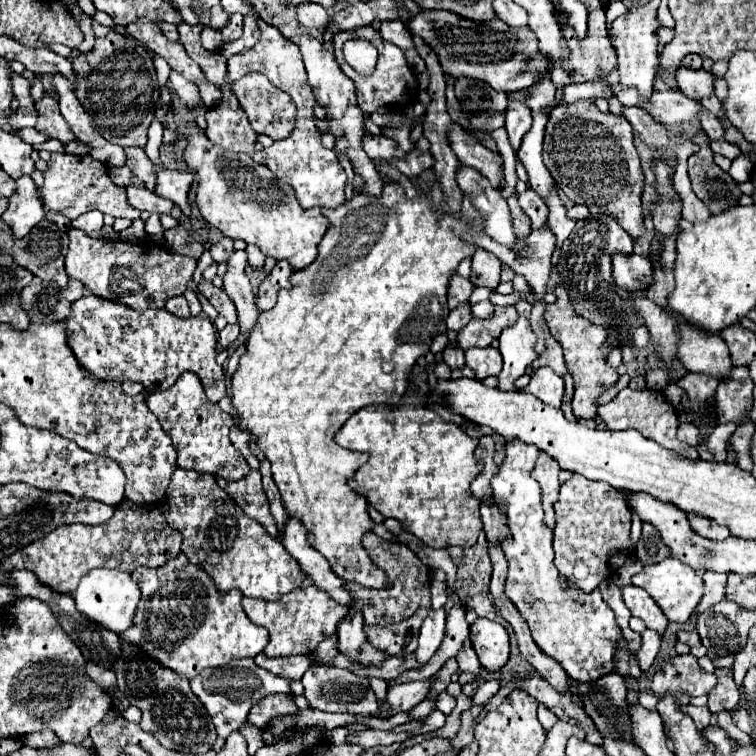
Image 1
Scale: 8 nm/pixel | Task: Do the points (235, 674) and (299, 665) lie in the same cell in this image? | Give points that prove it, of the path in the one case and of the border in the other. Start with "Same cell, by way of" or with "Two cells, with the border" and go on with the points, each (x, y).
Two cells, with the border (254, 658), (255, 663), (259, 667), (266, 669), (268, 672), (273, 673), (273, 675), (276, 675), (277, 677), (282, 677), (290, 680)

